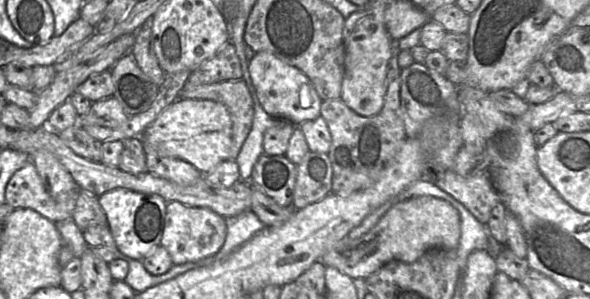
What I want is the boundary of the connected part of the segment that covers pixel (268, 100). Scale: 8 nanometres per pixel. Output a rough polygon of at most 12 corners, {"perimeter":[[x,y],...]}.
{"perimeter":[[265,51],[248,70],[273,119],[300,125],[322,100],[301,70]]}

